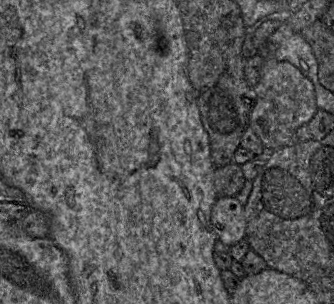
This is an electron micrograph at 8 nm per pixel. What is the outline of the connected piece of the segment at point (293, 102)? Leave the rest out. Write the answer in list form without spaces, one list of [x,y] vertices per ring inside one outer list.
[[[264,60],[258,83],[253,86],[255,100],[251,108],[249,126],[266,148],[278,149],[293,145],[293,135],[316,114],[316,94],[313,83],[287,61]]]

